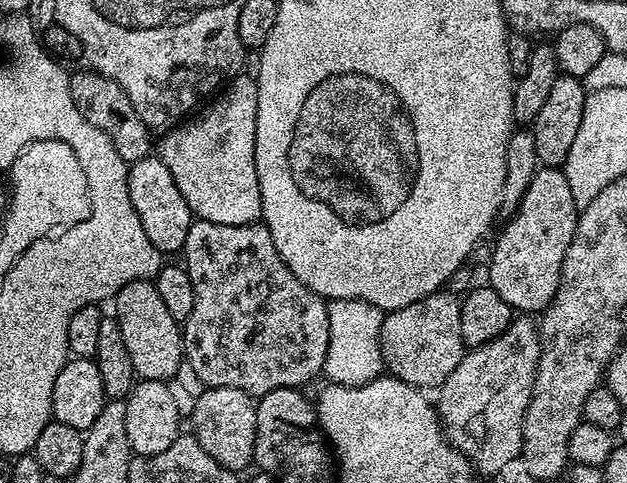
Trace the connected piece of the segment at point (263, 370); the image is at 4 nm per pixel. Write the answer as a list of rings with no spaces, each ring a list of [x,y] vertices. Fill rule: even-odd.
[[[257,220],[250,224],[214,224],[213,222],[193,221],[190,232],[186,232],[186,244],[182,251],[182,265],[188,271],[190,284],[194,284],[194,312],[182,324],[184,336],[184,356],[198,379],[205,387],[225,386],[226,388],[242,388],[242,392],[253,396],[269,394],[278,388],[300,388],[305,382],[319,379],[324,369],[327,345],[330,344],[330,321],[327,319],[328,302],[315,294],[278,256],[278,248],[274,248],[274,236],[270,236],[268,227],[263,221]]]

